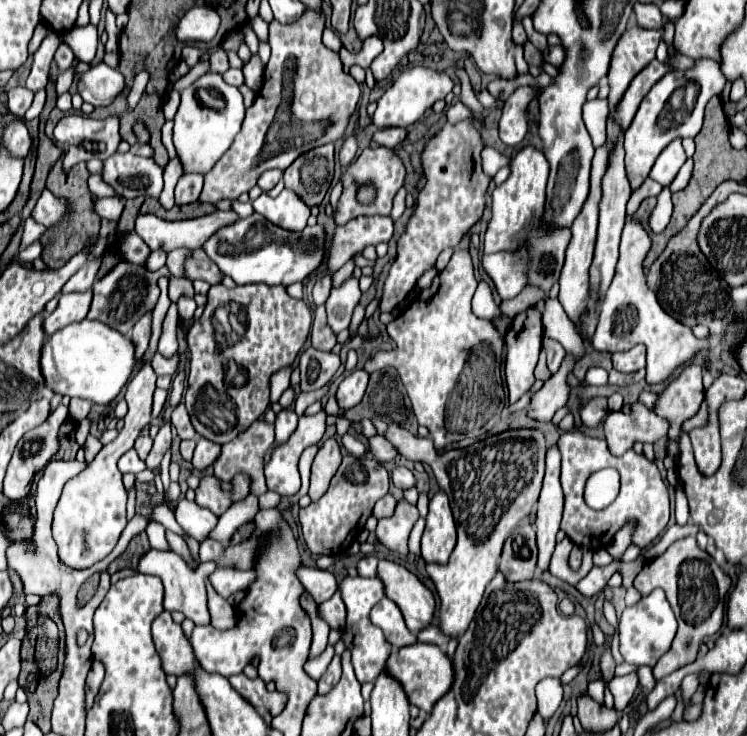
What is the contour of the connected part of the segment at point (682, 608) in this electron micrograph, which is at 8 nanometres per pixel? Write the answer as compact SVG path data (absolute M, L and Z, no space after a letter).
M695 537L675 541L663 555L659 555L653 561L647 561L641 573L635 577L633 585L641 595L649 595L655 587L661 587L667 593L667 599L679 621L679 631L673 639L673 645L653 667L655 679L661 679L677 671L679 667L693 663L703 637L715 635L715 631L719 631L719 627L723 625L725 599L731 587L731 579L729 575L719 573L717 567L713 569L711 555L699 549Z

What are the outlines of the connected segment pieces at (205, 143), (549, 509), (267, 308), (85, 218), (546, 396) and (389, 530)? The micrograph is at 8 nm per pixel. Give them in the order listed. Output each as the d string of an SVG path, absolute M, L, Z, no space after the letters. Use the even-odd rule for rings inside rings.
M205 73L193 85L185 87L181 91L181 105L175 115L175 129L173 129L175 149L185 167L185 173L207 173L233 143L235 135L241 129L243 115L245 115L243 95L239 93L237 87L225 83L219 73ZM209 89L215 89L221 97L219 99L211 97Z
M555 445L547 451L547 469L545 469L543 489L541 489L539 507L537 507L537 523L535 523L537 525L537 549L539 549L537 569L541 573L549 569L549 561L555 549L555 535L561 523L563 491L559 483L559 467L561 467L561 455Z
M265 283L241 285L227 289L225 285L213 285L209 289L209 301L203 315L187 333L191 351L185 405L197 435L213 443L229 443L243 433L253 421L257 421L269 407L269 379L273 373L291 367L297 353L305 345L311 333L311 311L305 301L287 295L283 285L267 287Z
M59 159L57 161L57 163L55 163L55 165L52 167L51 171L48 174L47 180L46 180L46 188L49 191L51 191L51 193L53 193L53 195L57 195L57 197L63 197L63 199L67 199L67 203L69 203L69 205L70 205L70 212L69 212L67 219L65 219L64 221L59 223L58 226L51 227L51 228L57 228L58 230L49 230L48 229L39 239L39 242L41 243L42 248L43 248L41 258L44 260L44 262L47 264L47 266L50 269L59 269L59 267L63 267L63 265L65 265L65 263L67 263L67 261L69 261L69 259L71 259L71 257L73 257L73 255L77 255L77 253L79 253L79 251L81 251L81 247L83 247L83 245L85 245L85 241L87 241L87 239L89 239L89 237L91 237L91 235L95 235L95 233L99 233L100 222L101 222L100 217L97 215L97 213L95 213L95 211L93 211L93 201L91 201L91 197L89 197L89 189L87 189L87 175L89 175L89 173L87 173L87 167L85 167L85 163L79 163L79 165L75 165L75 167L71 167L71 171L63 171L62 162L63 162L63 159Z
M567 355L561 369L537 393L533 393L531 403L529 403L529 417L531 419L551 421L555 411L567 403L571 389L567 387L565 377L569 371L573 371L573 365L575 365L575 359L571 355Z
M405 499L397 503L395 515L389 519L379 519L377 525L377 539L391 551L397 551L401 555L407 555L407 539L409 533L419 519L417 507L409 505Z

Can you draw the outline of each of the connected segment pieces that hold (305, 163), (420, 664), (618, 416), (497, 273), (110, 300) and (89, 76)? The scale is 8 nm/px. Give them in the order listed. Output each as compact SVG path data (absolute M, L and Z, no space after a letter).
M333 143L315 147L287 167L285 187L295 191L309 207L321 205L333 179Z
M411 643L403 649L391 651L387 663L385 663L385 671L387 675L391 675L395 681L399 681L403 685L403 691L407 691L407 699L411 705L423 709L423 711L431 711L435 701L441 699L451 683L453 683L453 661L433 643Z
M643 403L631 405L631 413L615 411L607 413L603 421L605 441L611 455L623 455L637 441L655 443L657 439L667 437L667 421L649 411Z
M527 247L483 255L481 265L495 283L501 299L513 299L527 285Z
M117 263L103 279L93 285L93 303L87 313L87 319L97 319L127 335L127 331L131 331L131 327L137 323L137 319L141 319L149 309L155 307L159 299L159 277L159 273L151 273L141 265Z
M103 61L91 65L89 71L85 71L77 81L77 93L83 97L83 101L95 107L111 105L113 99L123 91L123 87L123 75Z

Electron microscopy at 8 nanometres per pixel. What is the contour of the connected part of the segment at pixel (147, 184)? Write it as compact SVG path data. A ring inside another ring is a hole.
M115 153L103 161L101 179L125 199L159 197L163 191L163 167L153 159L129 153Z

